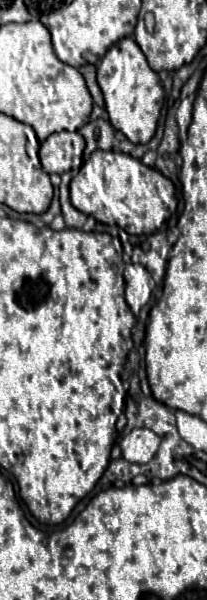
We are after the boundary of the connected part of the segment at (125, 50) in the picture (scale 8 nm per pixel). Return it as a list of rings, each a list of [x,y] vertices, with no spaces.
[[[127,36],[107,50],[107,54],[97,64],[97,82],[105,98],[105,110],[109,114],[111,126],[123,132],[133,144],[147,144],[155,134],[165,94],[157,72],[149,68],[133,38]]]

